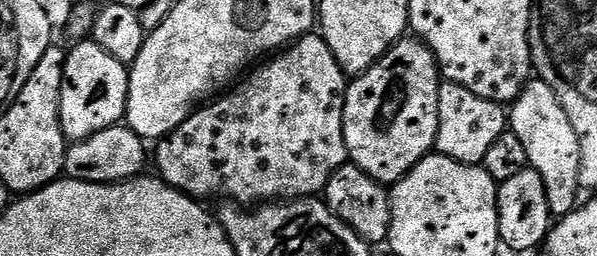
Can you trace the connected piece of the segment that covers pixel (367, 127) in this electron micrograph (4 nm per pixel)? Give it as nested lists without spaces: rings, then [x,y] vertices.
[[[418,37],[400,39],[364,75],[352,78],[343,106],[350,162],[384,185],[405,178],[435,146],[440,82],[435,55]]]

